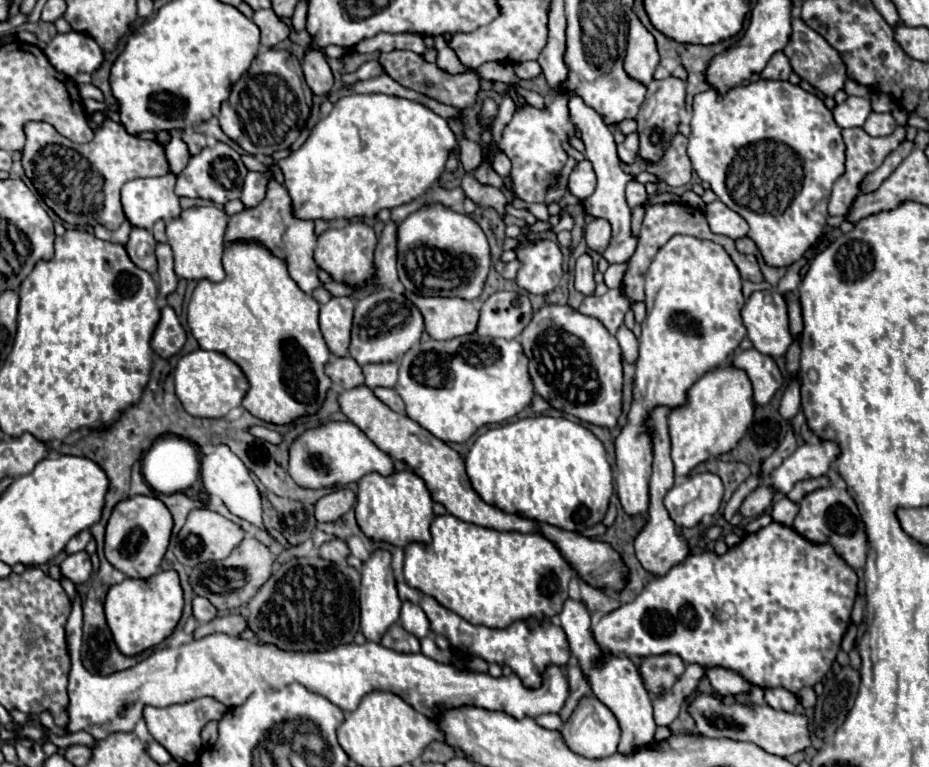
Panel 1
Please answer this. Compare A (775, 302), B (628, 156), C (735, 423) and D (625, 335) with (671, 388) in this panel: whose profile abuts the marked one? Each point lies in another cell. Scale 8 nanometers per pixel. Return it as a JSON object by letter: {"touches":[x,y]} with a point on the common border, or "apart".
{"A":{"touches":[742,319]},"B":"apart","C":{"touches":[694,383]},"D":{"touches":[637,350]}}

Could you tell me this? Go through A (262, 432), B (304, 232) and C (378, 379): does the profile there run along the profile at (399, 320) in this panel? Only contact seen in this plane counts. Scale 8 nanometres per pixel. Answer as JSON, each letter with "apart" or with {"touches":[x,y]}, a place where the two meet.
{"A":"apart","B":"apart","C":{"touches":[379,362]}}

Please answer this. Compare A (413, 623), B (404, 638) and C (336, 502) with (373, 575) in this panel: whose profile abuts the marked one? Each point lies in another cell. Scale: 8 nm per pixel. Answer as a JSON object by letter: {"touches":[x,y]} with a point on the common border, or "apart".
{"A":{"touches":[400,611]},"B":{"touches":[387,631]},"C":"apart"}

